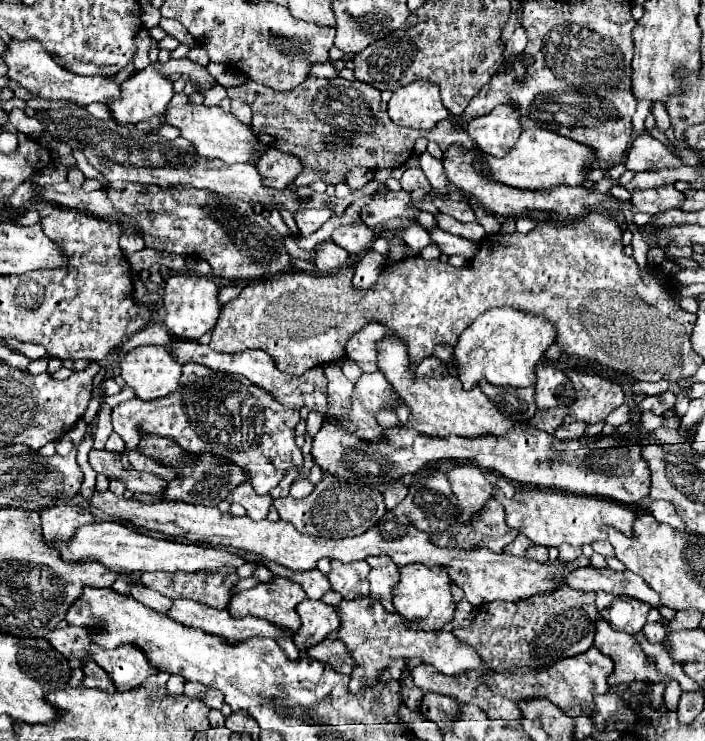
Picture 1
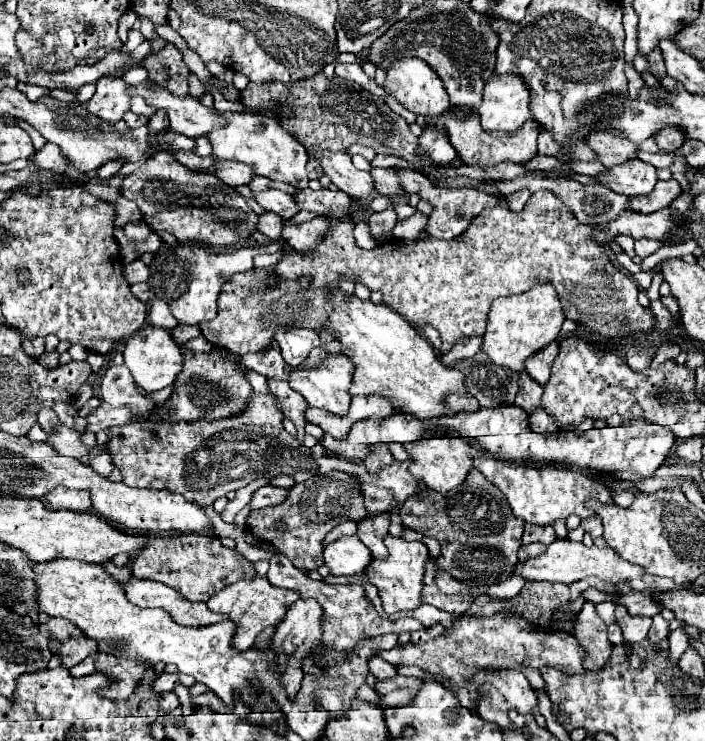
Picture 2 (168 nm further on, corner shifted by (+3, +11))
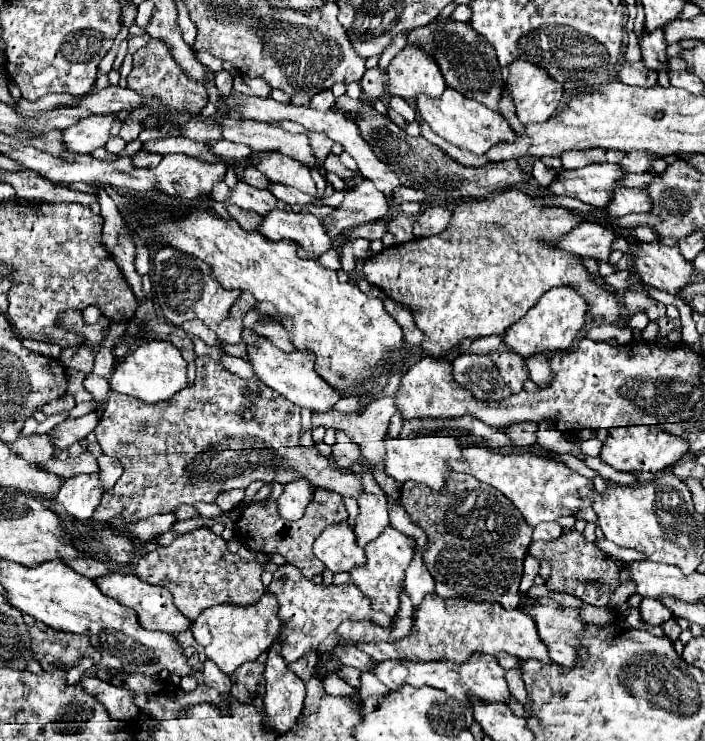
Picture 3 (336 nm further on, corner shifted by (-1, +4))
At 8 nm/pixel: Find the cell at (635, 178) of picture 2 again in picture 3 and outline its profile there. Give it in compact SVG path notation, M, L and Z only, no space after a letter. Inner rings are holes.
M602 162L578 170L558 170L556 180L548 188L554 196L566 194L590 206L604 208L622 176L626 176L626 172L622 172L618 164Z

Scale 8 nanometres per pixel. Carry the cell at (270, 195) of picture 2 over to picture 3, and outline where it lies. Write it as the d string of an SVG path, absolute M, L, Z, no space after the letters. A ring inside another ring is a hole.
M238 182L236 188L230 190L224 204L226 206L236 204L242 210L252 210L252 212L262 214L262 212L270 212L270 208L276 208L276 198L268 190L254 188L254 186L248 186L244 182Z

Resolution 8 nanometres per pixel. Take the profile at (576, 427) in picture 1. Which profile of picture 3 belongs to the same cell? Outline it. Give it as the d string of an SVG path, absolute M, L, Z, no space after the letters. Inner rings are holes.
M520 422L506 426L506 434L514 446L534 446L536 444L536 430L534 422Z

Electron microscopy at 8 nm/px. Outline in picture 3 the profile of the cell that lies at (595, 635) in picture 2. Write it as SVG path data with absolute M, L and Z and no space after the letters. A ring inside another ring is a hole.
M522 594L518 610L526 612L534 618L538 634L540 634L542 642L548 646L550 660L560 666L570 668L570 664L574 664L574 660L576 660L576 648L578 648L578 642L584 632L584 622L580 618L580 610L578 608L562 608L548 596L528 596L528 594Z

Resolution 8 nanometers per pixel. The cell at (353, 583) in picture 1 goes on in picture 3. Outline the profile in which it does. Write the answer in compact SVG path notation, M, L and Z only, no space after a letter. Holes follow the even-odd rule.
M346 522L328 526L314 542L314 556L326 564L330 572L348 572L354 566L362 566L366 560L364 550L356 544L352 526Z

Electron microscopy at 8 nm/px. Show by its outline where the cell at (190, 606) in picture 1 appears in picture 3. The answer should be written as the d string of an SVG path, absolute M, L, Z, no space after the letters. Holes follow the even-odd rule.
M106 574L106 576L100 576L100 578L94 578L94 582L102 590L102 594L118 600L124 606L130 606L138 614L138 622L146 630L160 630L160 632L180 634L180 632L188 630L190 624L192 624L190 620L186 620L186 616L182 616L182 612L178 612L178 608L174 608L174 602L170 600L170 592L166 592L166 588L144 584L134 574L128 574L128 576L126 574Z

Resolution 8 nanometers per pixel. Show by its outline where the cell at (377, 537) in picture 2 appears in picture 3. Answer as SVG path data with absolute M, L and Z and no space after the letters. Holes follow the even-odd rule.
M362 472L362 494L358 496L358 516L354 524L354 534L358 546L366 546L372 542L382 528L390 526L388 522L388 506L382 488L376 484L372 472Z

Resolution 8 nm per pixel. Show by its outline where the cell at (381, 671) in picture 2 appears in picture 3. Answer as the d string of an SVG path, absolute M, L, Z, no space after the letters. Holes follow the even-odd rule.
M336 646L334 648L334 656L338 656L338 660L344 664L344 666L352 666L352 668L358 668L360 672L368 672L368 668L372 668L374 664L374 658L366 656L364 652L360 652L358 648L354 646Z

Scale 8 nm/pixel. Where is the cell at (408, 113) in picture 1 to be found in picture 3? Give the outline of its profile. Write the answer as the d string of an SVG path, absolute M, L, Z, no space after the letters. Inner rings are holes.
M414 44L402 48L388 66L388 92L404 100L418 94L438 98L444 88L446 82L436 60Z

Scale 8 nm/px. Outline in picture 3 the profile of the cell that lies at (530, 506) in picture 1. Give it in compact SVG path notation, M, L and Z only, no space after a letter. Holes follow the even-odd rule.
M468 446L462 448L462 458L460 460L450 460L448 462L454 472L464 472L474 476L480 482L486 482L500 490L524 516L528 526L536 526L538 522L546 520L556 520L562 514L574 514L576 510L582 508L582 496L580 490L582 486L592 488L590 480L580 476L578 472L570 470L558 460L544 458L532 452L516 454L516 452L506 452L506 450L496 450L488 446Z

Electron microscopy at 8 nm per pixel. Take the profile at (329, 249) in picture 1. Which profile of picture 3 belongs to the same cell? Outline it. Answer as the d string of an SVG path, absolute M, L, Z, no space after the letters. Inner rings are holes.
M270 210L262 216L258 230L268 238L278 242L280 238L290 238L298 244L302 256L320 256L332 246L320 220L312 214L302 214L298 210Z

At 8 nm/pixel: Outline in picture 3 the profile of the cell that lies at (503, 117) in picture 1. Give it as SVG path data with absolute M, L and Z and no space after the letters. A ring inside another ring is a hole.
M514 60L510 64L508 84L514 96L516 114L522 124L540 124L562 106L564 86L532 62Z

